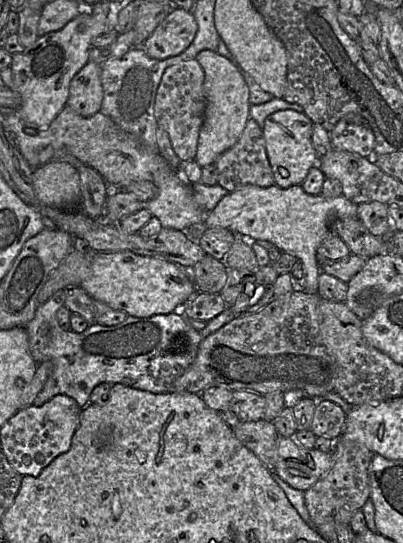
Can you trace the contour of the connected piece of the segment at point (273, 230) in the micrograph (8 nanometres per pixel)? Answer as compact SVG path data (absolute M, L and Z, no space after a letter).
M245 185L239 190L229 192L217 206L206 214L206 228L225 228L238 236L250 237L252 240L264 240L272 243L282 252L289 253L302 262L305 269L301 288L308 293L318 292L320 265L317 249L322 241L332 232L332 224L347 218L357 217L357 204L343 195L335 198L307 194L301 185L281 188L277 185L259 187Z

